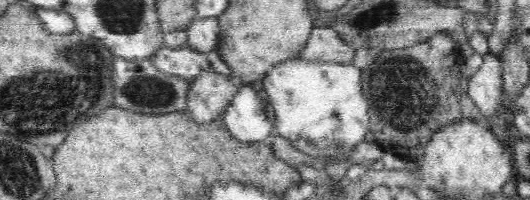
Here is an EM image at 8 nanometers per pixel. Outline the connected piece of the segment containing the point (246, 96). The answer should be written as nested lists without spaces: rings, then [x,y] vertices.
[[[248,84],[239,86],[236,96],[222,115],[232,136],[244,142],[254,142],[274,133],[270,111],[262,105],[263,102],[253,87],[248,88]]]

